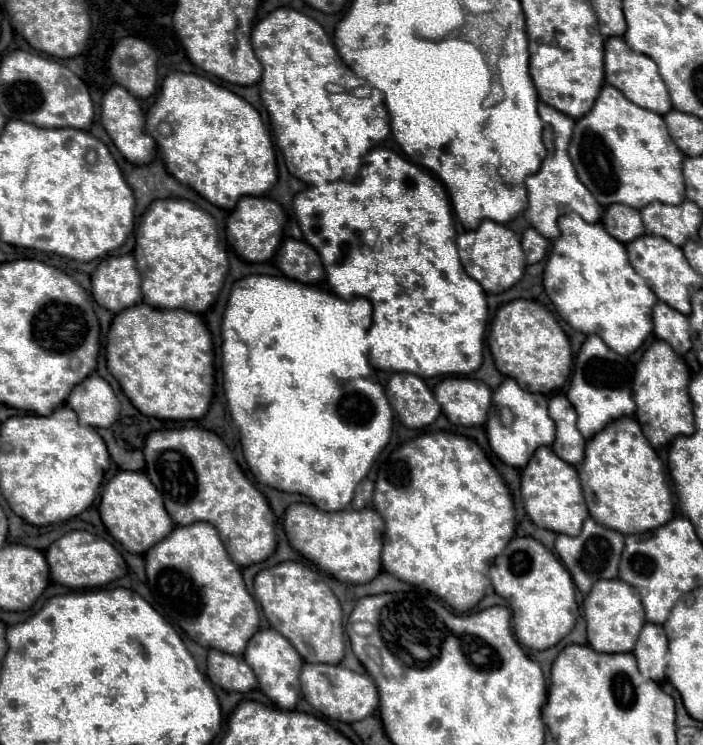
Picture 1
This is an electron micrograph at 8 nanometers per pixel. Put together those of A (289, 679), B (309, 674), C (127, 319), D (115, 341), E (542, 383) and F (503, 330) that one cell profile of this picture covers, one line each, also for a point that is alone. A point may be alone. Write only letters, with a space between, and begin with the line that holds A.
A
B
C D
E F

